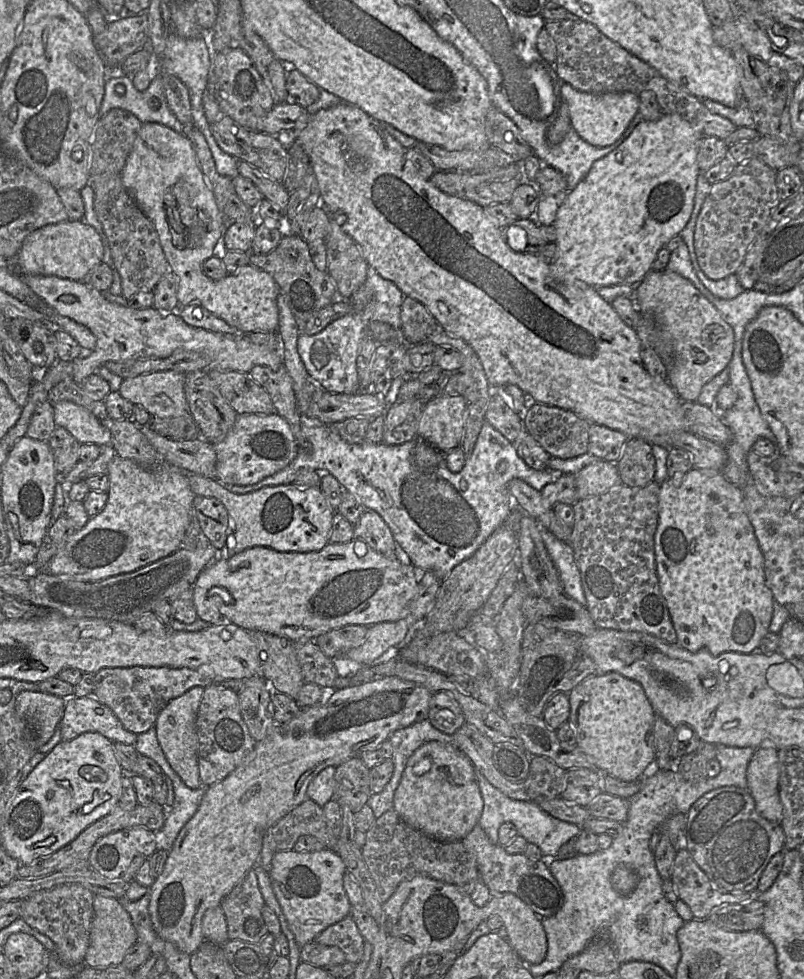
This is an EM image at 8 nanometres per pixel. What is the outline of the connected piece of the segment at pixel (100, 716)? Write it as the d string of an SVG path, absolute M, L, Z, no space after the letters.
M93 695L66 699L59 724L62 741L70 741L85 732L98 732L112 742L135 745L137 734L127 730L113 711Z

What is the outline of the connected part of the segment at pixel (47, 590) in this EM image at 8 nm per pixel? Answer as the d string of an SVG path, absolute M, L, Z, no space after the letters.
M204 534L198 535L198 548L180 548L174 553L130 573L99 581L80 581L67 575L38 572L27 578L29 603L46 610L57 610L71 618L100 618L134 625L142 615L152 612L161 600L173 601L183 591L192 588L198 575L218 550Z

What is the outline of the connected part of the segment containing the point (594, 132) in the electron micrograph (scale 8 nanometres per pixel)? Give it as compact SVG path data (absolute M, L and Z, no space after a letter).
M564 83L560 96L568 105L570 123L578 135L595 147L607 147L617 141L639 112L639 96L632 92L587 93Z

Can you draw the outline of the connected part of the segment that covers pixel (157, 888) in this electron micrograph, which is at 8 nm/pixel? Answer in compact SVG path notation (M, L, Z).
M380 677L367 683L337 689L326 702L320 702L311 707L301 708L299 714L290 721L283 724L276 724L272 731L263 740L256 742L254 758L250 762L236 768L223 780L211 786L205 786L206 791L202 797L199 808L193 817L180 830L172 848L168 852L168 858L163 872L149 887L149 915L152 927L156 934L162 940L173 943L180 951L187 954L192 954L205 940L202 929L202 919L204 913L209 908L221 905L222 900L241 880L244 874L258 864L265 834L277 821L279 821L295 807L300 805L307 798L307 787L317 776L317 774L328 766L337 767L351 758L359 757L361 753L367 750L372 750L379 747L382 742L388 740L393 732L408 727L416 722L425 720L428 715L429 702L432 695L433 694L426 688L414 682L405 681L398 677Z

